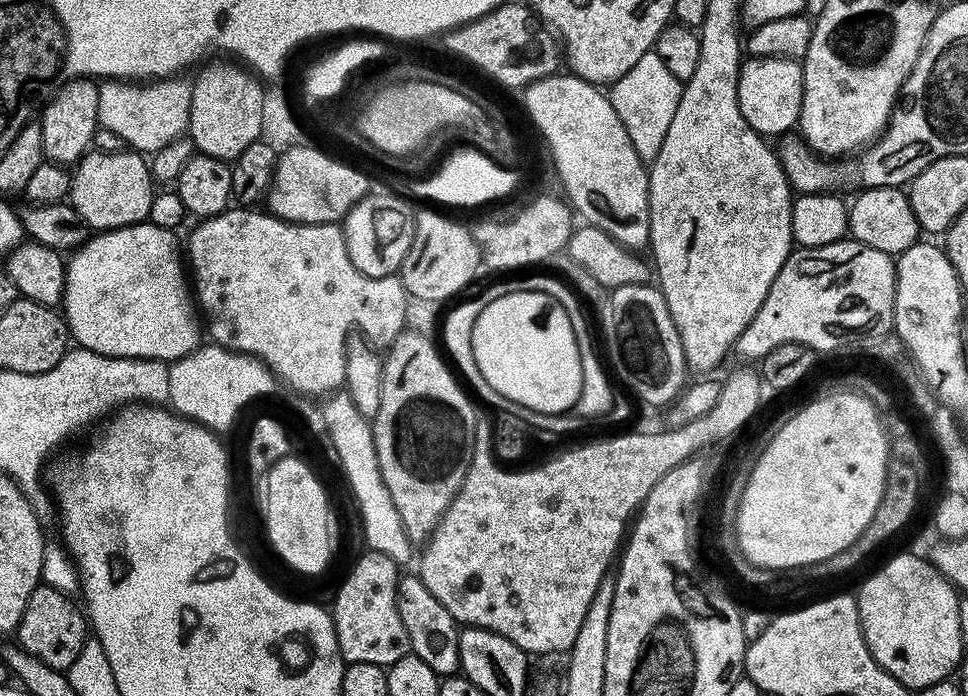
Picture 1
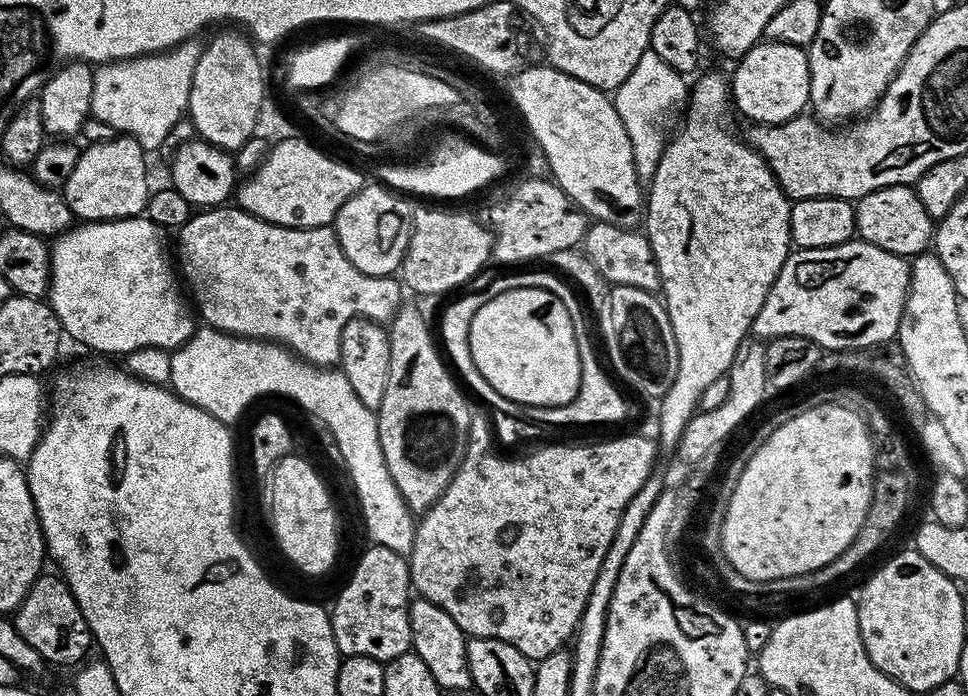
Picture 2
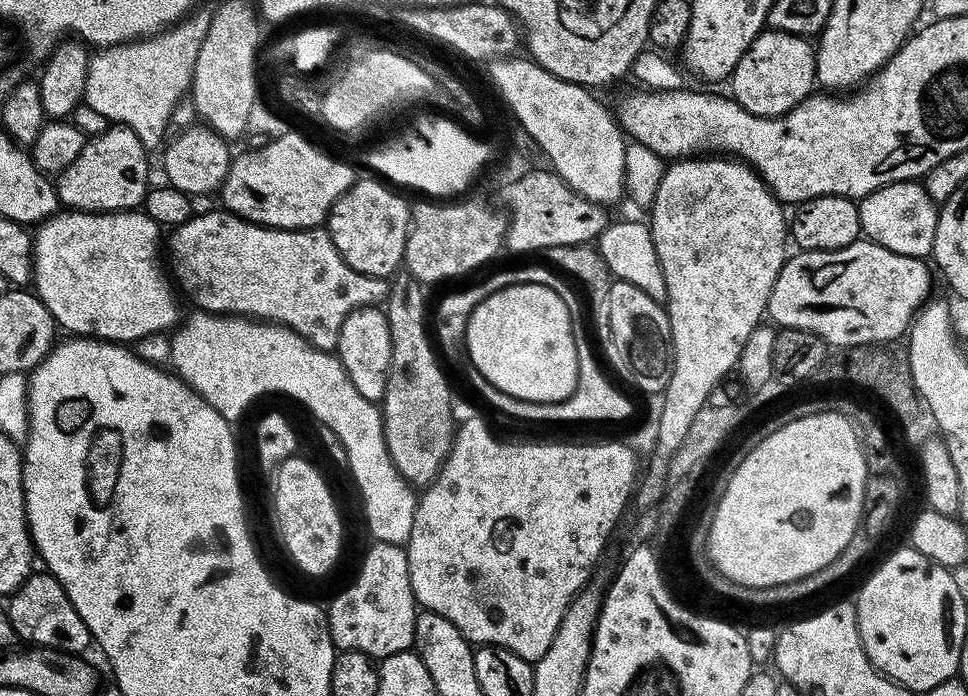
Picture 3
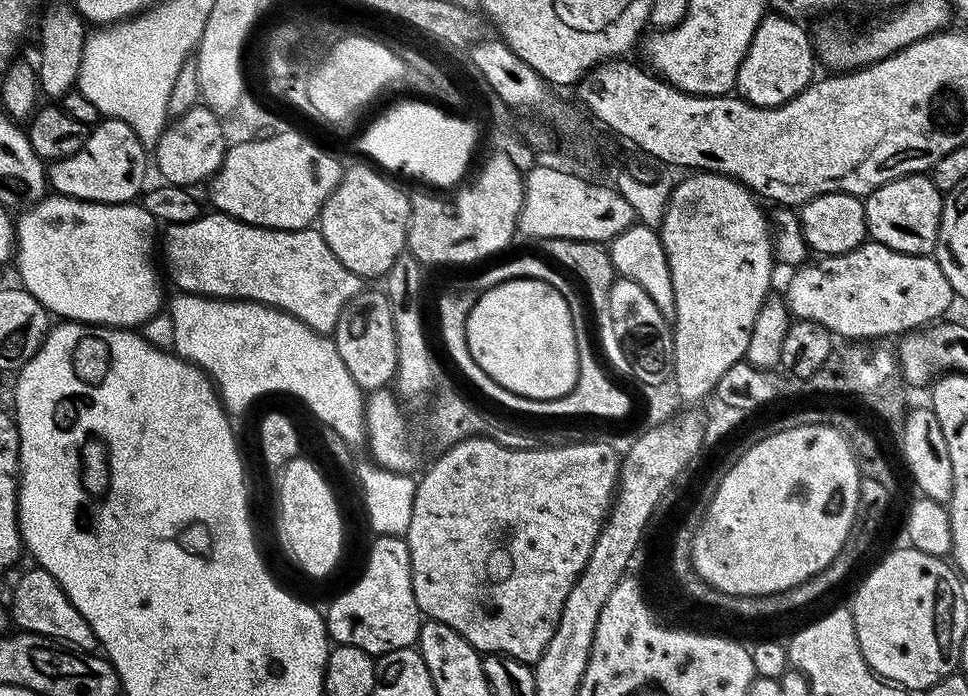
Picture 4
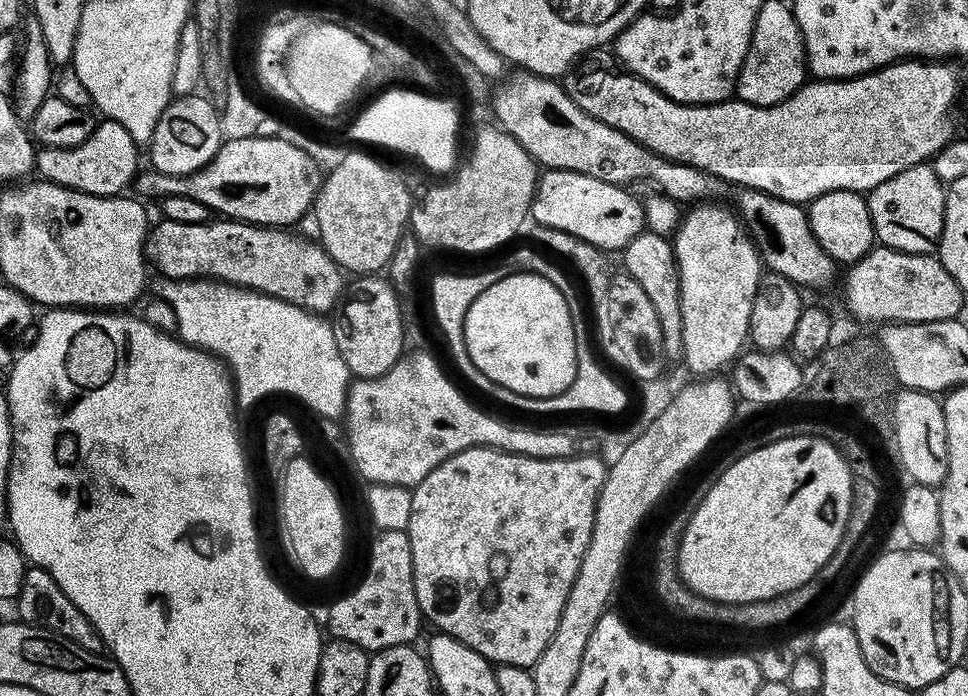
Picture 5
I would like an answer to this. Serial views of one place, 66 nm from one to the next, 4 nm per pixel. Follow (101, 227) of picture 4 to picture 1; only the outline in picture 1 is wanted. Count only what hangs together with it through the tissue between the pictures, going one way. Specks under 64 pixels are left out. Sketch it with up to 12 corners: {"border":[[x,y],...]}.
{"border":[[173,229],[97,231],[71,253],[79,347],[178,361],[202,324]]}

